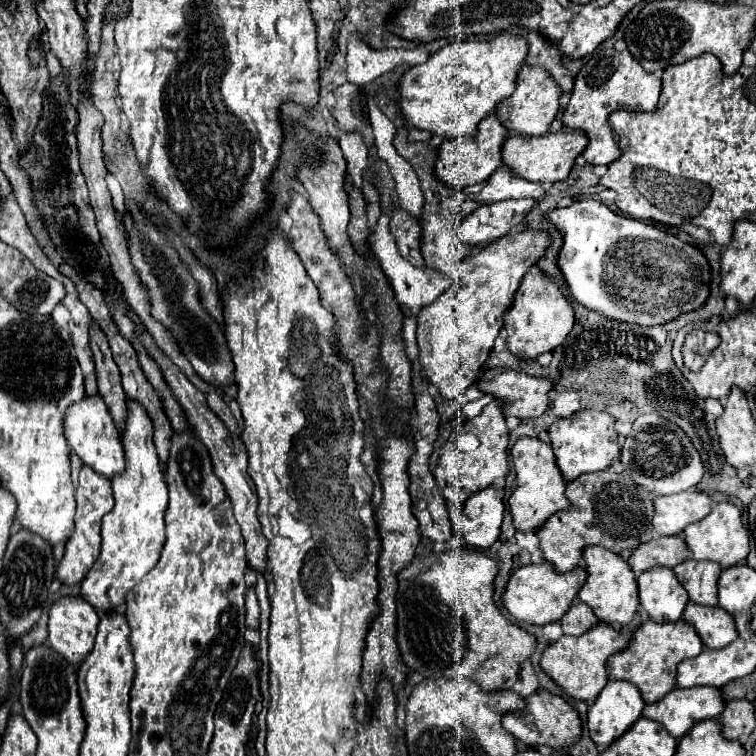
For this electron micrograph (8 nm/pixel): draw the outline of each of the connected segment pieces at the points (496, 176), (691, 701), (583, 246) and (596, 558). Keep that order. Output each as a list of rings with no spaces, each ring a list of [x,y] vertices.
[[[501,165],[489,179],[487,185],[477,195],[477,201],[483,203],[495,203],[505,199],[523,199],[523,197],[535,197],[541,199],[545,195],[545,189],[541,183],[529,183],[525,179],[519,179],[509,167]]]
[[[717,687],[673,689],[659,703],[647,705],[643,715],[665,723],[675,739],[681,739],[697,721],[719,717],[725,707],[723,691]]]
[[[593,199],[575,201],[571,207],[565,209],[553,209],[547,217],[563,233],[559,267],[565,275],[571,295],[583,307],[625,323],[663,325],[667,321],[677,319],[683,313],[695,311],[705,305],[711,285],[711,265],[701,249],[653,225],[617,215],[609,207]]]
[[[589,547],[583,553],[585,569],[589,573],[585,585],[579,591],[579,599],[587,603],[597,619],[607,625],[627,625],[639,607],[639,595],[637,595],[637,577],[617,553],[605,549],[605,547]]]

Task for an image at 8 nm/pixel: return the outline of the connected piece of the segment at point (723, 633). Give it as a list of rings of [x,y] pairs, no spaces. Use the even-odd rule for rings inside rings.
[[[687,603],[683,611],[683,619],[695,627],[703,645],[707,649],[717,649],[733,643],[737,639],[737,629],[733,617],[721,607],[705,607],[697,603]]]

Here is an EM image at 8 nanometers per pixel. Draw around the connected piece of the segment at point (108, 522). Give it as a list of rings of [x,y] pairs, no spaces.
[[[129,399],[123,447],[127,467],[121,471],[121,475],[111,479],[115,507],[103,517],[101,555],[81,583],[81,597],[105,613],[125,603],[127,593],[149,569],[155,567],[165,545],[165,507],[169,497],[163,465],[153,443],[153,423],[145,407],[141,407],[141,403],[129,403]]]

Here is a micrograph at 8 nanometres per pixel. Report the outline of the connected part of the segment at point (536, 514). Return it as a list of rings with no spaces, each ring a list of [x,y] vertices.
[[[531,437],[519,439],[511,449],[511,457],[513,457],[515,471],[517,471],[517,483],[509,497],[511,517],[513,517],[513,525],[517,531],[529,533],[529,529],[539,529],[551,515],[571,507],[569,499],[565,497],[567,483],[557,467],[551,445],[539,439],[531,439]]]

